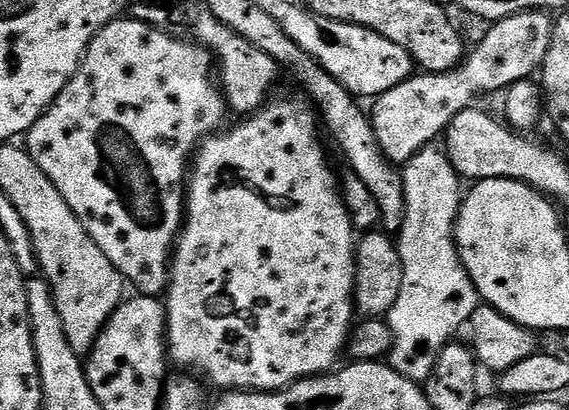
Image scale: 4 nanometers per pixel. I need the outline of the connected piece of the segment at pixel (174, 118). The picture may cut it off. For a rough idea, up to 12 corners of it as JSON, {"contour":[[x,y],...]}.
{"contour":[[120,16],[25,148],[140,295],[169,285],[213,58]]}

